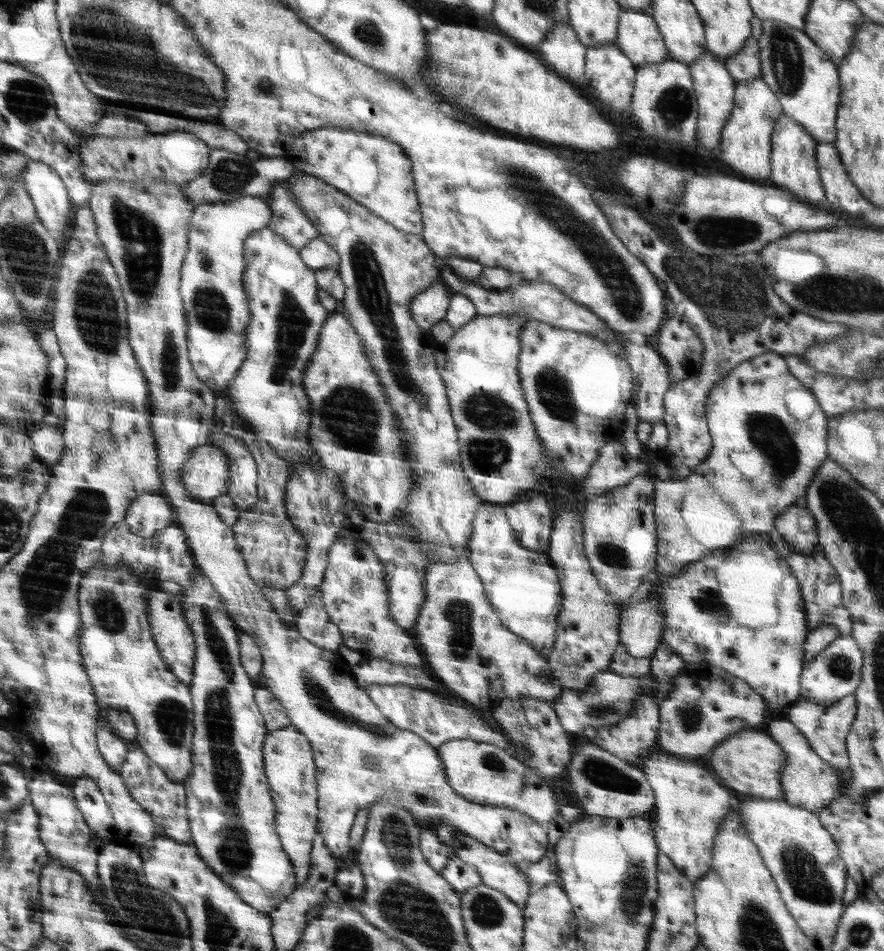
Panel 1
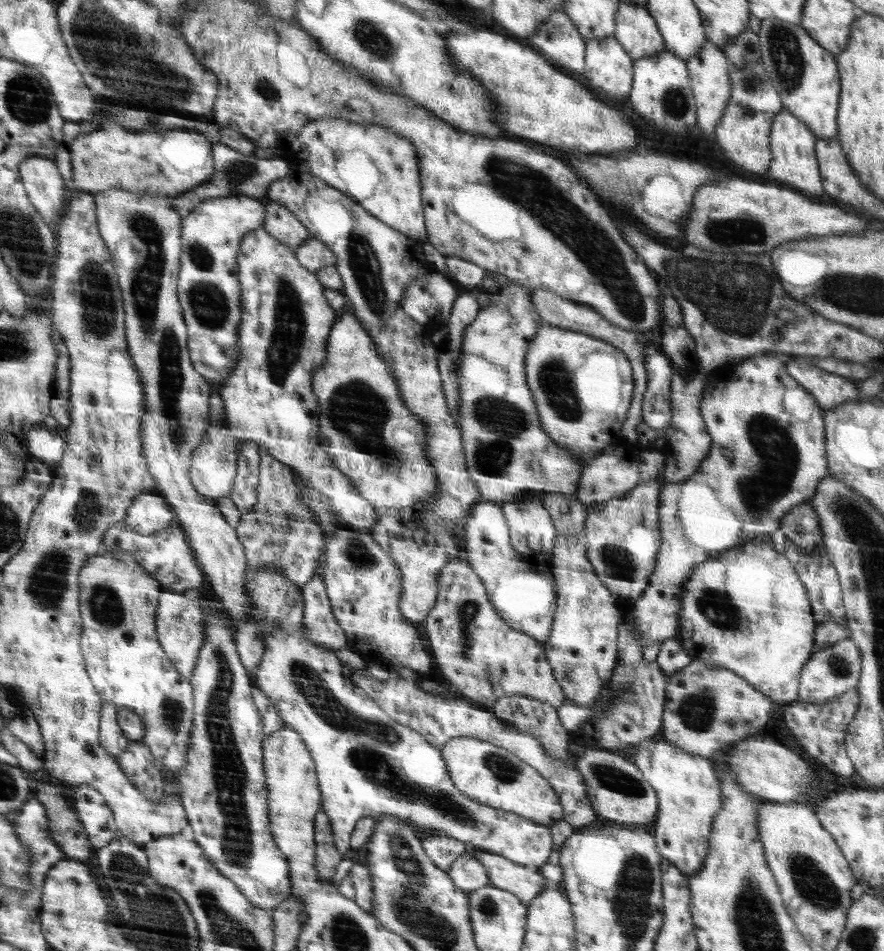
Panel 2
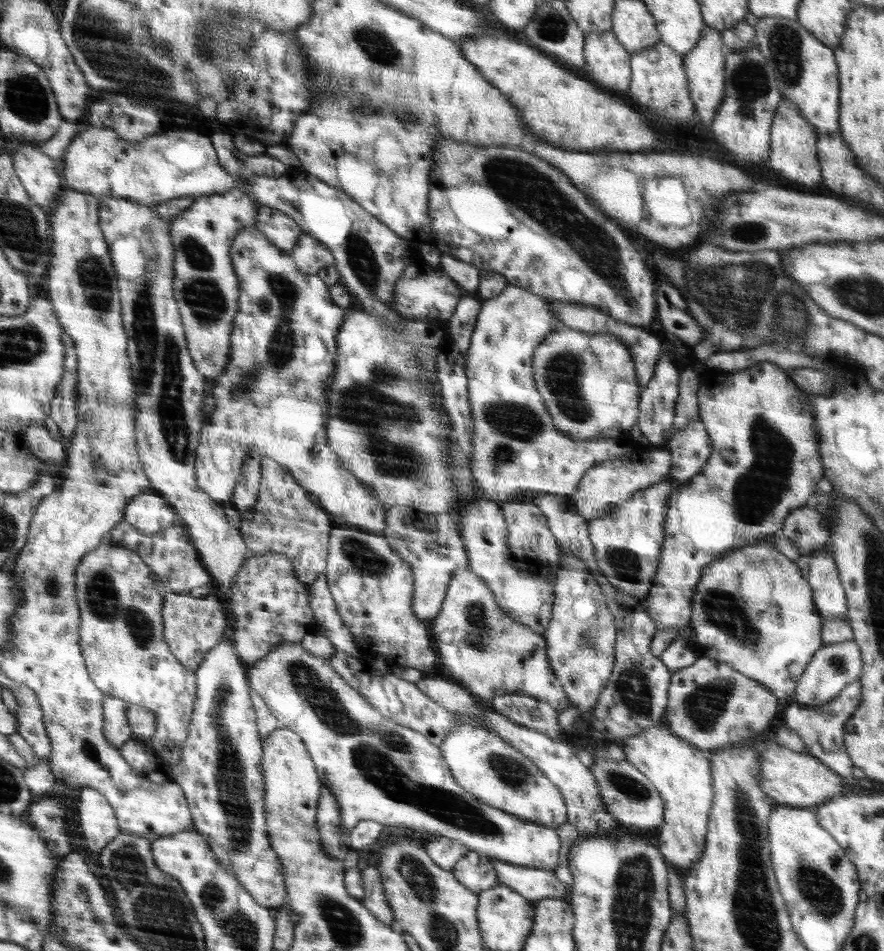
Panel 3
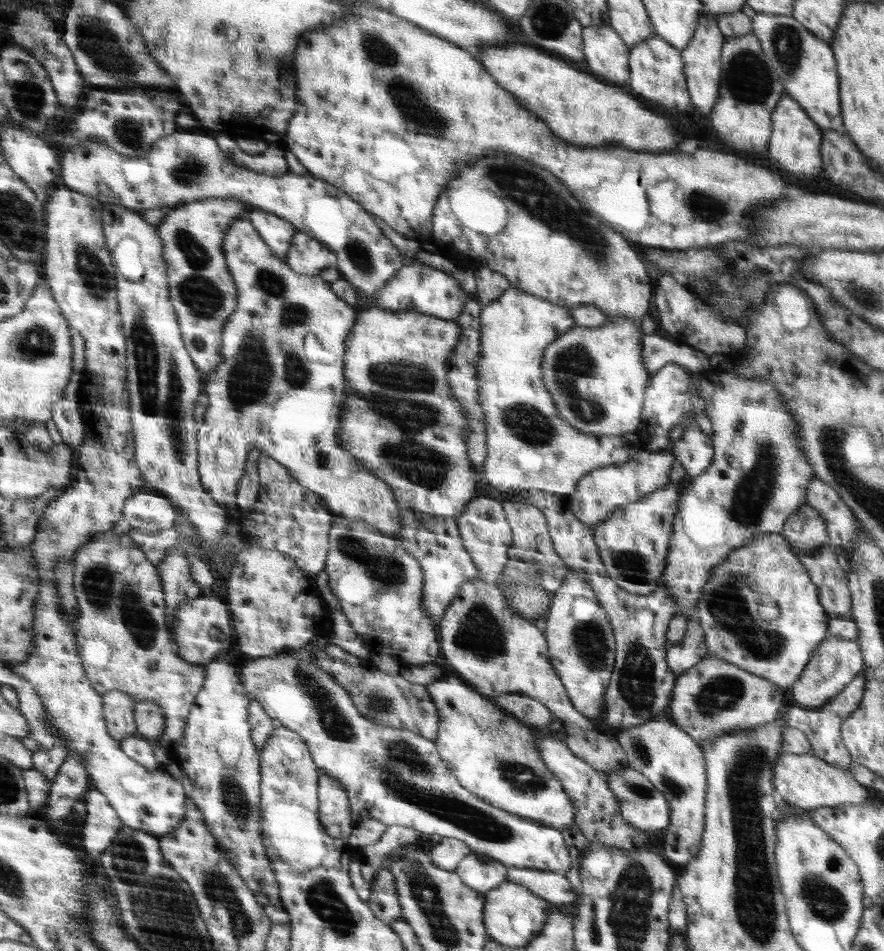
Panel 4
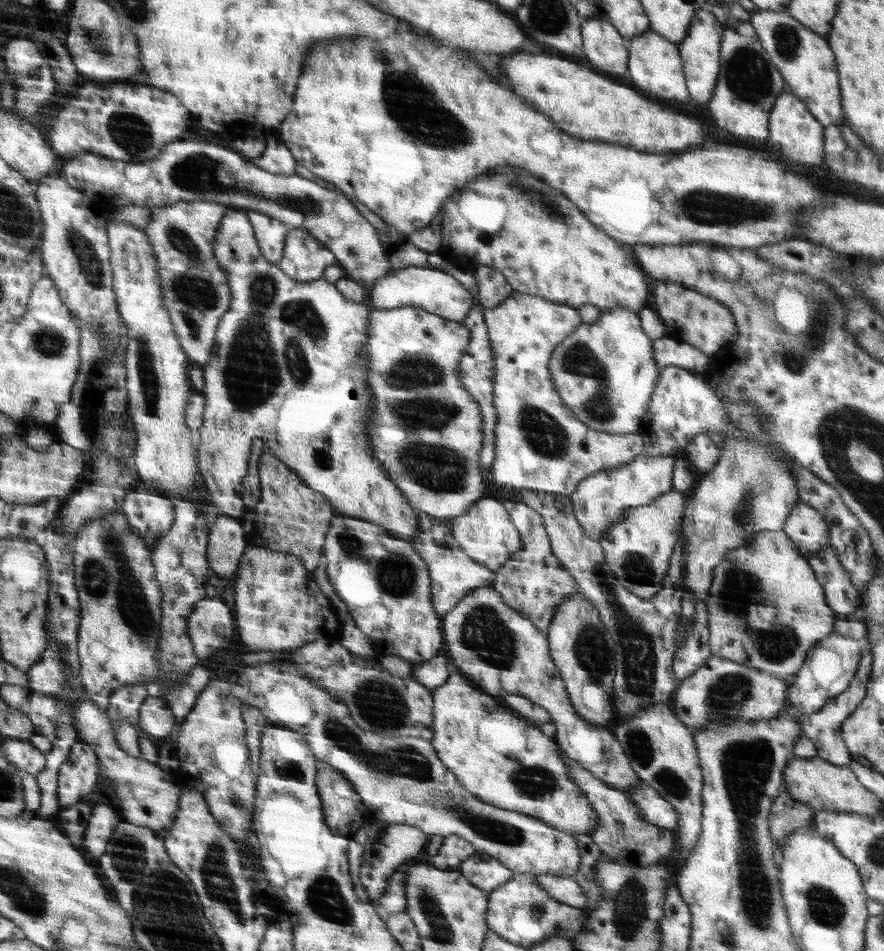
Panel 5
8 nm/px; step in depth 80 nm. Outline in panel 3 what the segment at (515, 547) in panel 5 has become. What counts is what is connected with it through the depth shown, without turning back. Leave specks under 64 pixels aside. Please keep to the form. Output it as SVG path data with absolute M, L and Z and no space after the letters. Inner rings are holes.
M479 496L467 504L457 518L462 523L461 538L468 552L469 570L485 579L508 618L544 635L552 617L554 586L548 579L526 574L515 567L509 550L509 527L503 503Z

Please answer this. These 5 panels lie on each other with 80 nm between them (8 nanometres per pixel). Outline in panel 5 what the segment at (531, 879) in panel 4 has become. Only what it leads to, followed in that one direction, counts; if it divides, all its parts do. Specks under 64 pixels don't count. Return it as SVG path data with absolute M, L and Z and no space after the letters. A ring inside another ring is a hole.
M541 874L534 877L541 889L550 895L550 898L584 911L592 907L592 901L585 897L581 886L577 885L573 877L561 877L560 875L551 874Z

